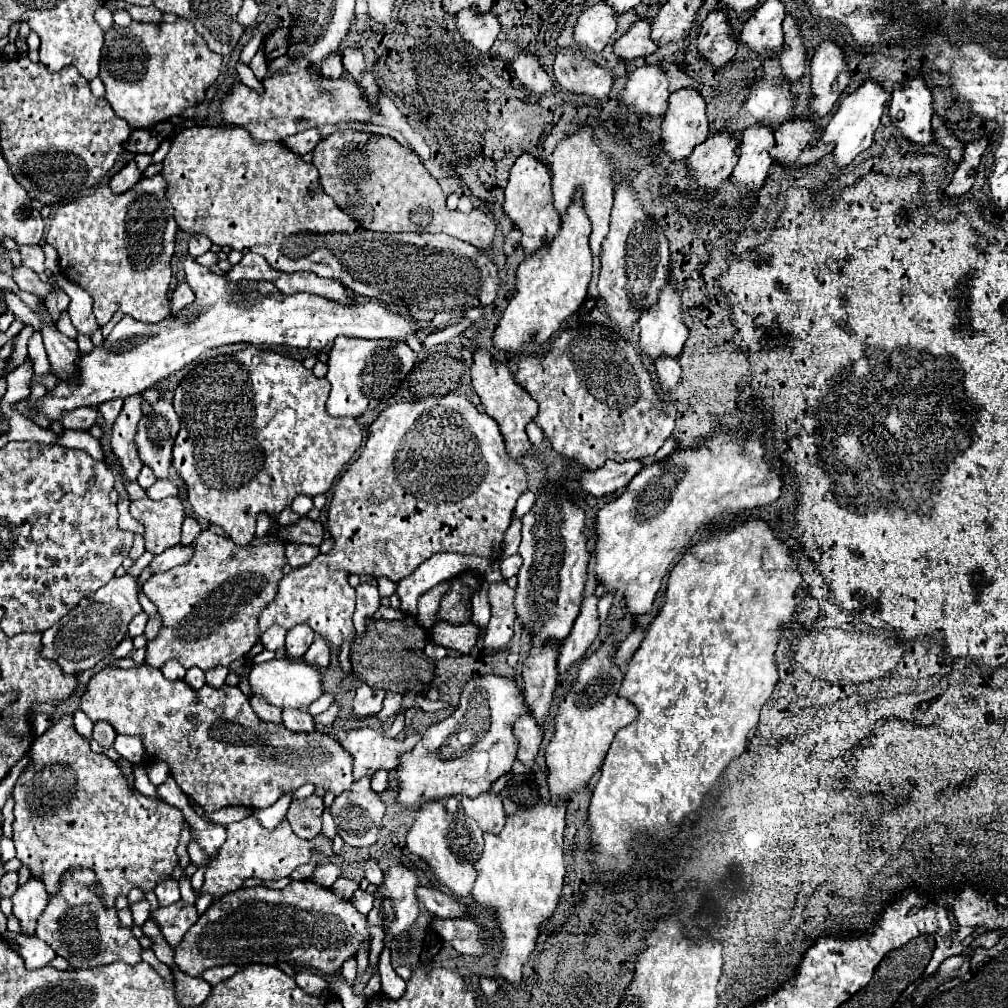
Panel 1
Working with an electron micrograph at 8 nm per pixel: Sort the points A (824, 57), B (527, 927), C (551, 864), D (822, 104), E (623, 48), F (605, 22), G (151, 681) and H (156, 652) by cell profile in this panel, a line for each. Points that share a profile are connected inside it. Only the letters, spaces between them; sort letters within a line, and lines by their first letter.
A D
B C
E
F
G
H

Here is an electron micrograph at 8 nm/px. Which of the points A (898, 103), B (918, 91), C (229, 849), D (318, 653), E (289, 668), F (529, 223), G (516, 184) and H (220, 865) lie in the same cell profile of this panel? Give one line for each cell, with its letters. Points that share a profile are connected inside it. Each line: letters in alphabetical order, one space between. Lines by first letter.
A B
C H
D
E
F G

